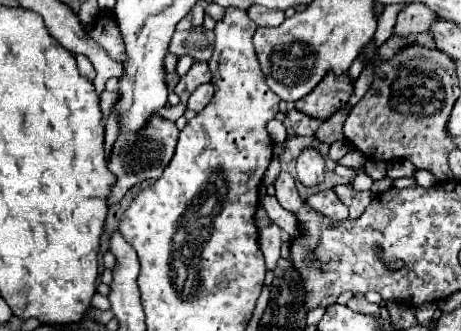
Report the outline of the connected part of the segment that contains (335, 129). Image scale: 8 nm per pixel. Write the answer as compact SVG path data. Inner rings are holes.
M348 109L336 111L330 119L326 119L326 121L320 125L320 129L316 131L316 137L318 137L320 141L326 141L326 143L334 143L334 141L338 141L338 139L344 139L342 127L344 127L346 117L348 117Z

